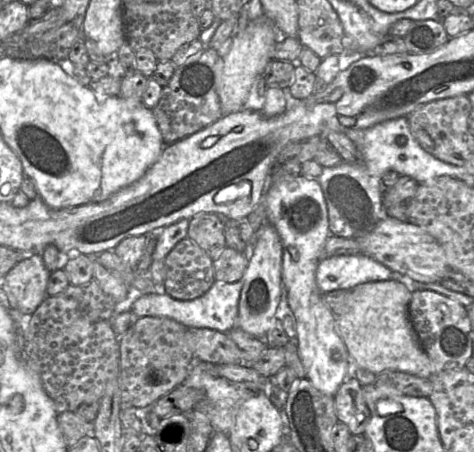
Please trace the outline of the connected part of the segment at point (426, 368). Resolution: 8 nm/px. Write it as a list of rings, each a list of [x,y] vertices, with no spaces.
[[[397,280],[367,282],[350,290],[347,312],[336,317],[336,326],[359,368],[375,374],[393,370],[432,378],[431,361],[409,318],[411,295],[409,289]]]

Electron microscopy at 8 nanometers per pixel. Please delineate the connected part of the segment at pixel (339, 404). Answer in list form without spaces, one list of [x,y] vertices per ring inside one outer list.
[[[357,378],[345,380],[333,397],[338,422],[346,424],[353,435],[362,435],[371,415]]]

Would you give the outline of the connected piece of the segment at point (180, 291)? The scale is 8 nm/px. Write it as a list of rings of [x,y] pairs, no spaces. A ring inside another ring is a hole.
[[[186,237],[164,259],[162,291],[178,300],[193,300],[206,293],[216,280],[213,260]]]

